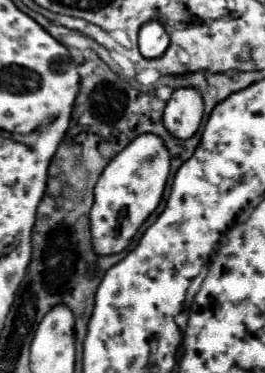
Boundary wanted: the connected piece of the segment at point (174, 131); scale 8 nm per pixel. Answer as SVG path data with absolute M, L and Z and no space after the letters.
M195 88L175 90L163 112L163 124L173 138L191 138L203 118L203 100Z

